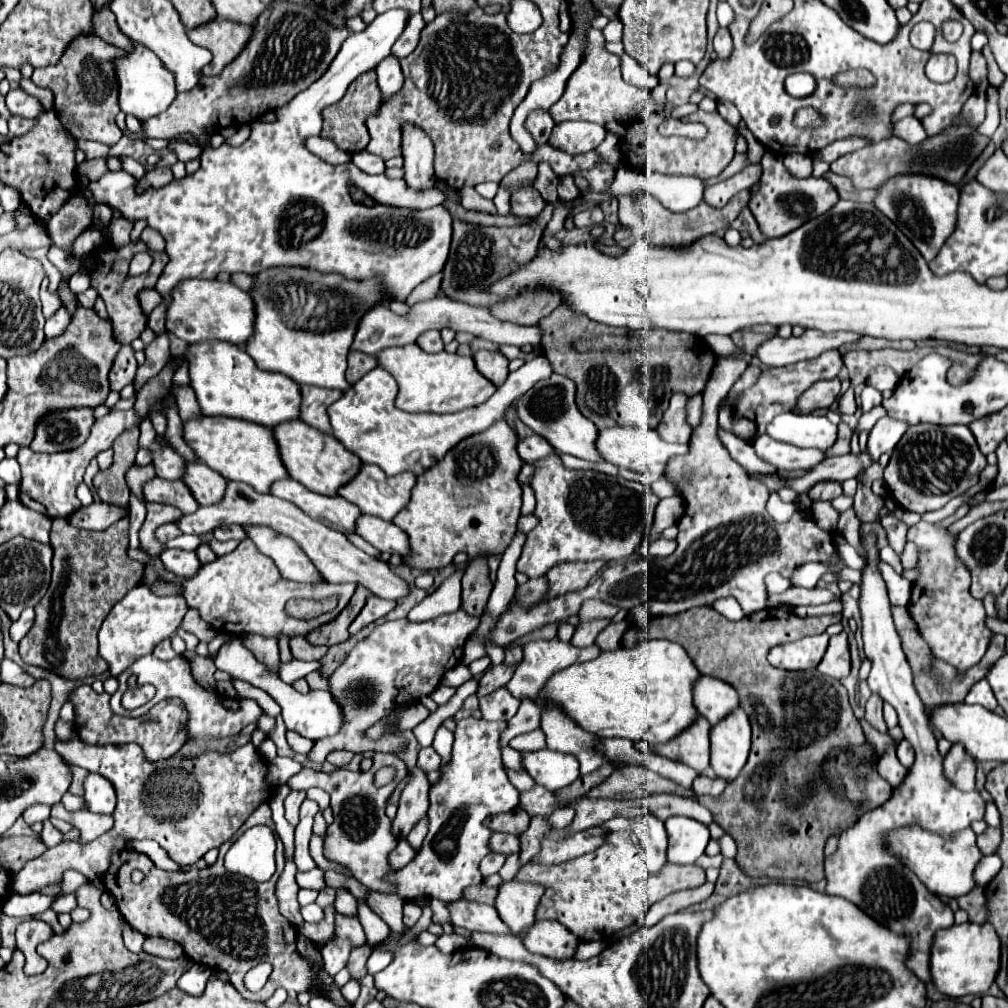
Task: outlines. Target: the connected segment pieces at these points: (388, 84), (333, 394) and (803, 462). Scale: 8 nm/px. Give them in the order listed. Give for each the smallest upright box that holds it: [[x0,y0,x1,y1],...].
[[376,55,404,101],[300,387,344,433],[754,435,826,473]]

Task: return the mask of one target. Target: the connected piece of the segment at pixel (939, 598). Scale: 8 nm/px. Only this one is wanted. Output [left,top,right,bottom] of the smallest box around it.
[908,523,992,675]

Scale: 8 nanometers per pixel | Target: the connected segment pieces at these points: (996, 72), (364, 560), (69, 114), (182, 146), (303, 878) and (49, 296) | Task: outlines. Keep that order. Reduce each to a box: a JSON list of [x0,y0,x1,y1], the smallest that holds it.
[[982,45,1005,87],[174,481,408,601],[32,35,122,145],[168,139,200,163],[296,867,326,891],[40,277,62,319]]

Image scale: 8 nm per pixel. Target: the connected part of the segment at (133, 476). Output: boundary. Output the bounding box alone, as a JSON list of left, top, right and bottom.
[126,463,156,499]

